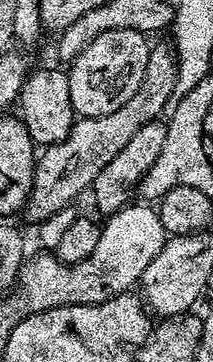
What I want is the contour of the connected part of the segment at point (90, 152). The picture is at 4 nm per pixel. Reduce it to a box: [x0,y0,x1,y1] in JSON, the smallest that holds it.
[22,42,178,222]

